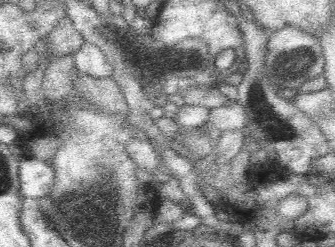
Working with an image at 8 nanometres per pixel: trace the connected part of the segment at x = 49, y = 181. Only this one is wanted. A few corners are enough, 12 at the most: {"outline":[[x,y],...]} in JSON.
{"outline":[[38,159],[20,161],[20,195],[36,203],[54,185],[54,169]]}

